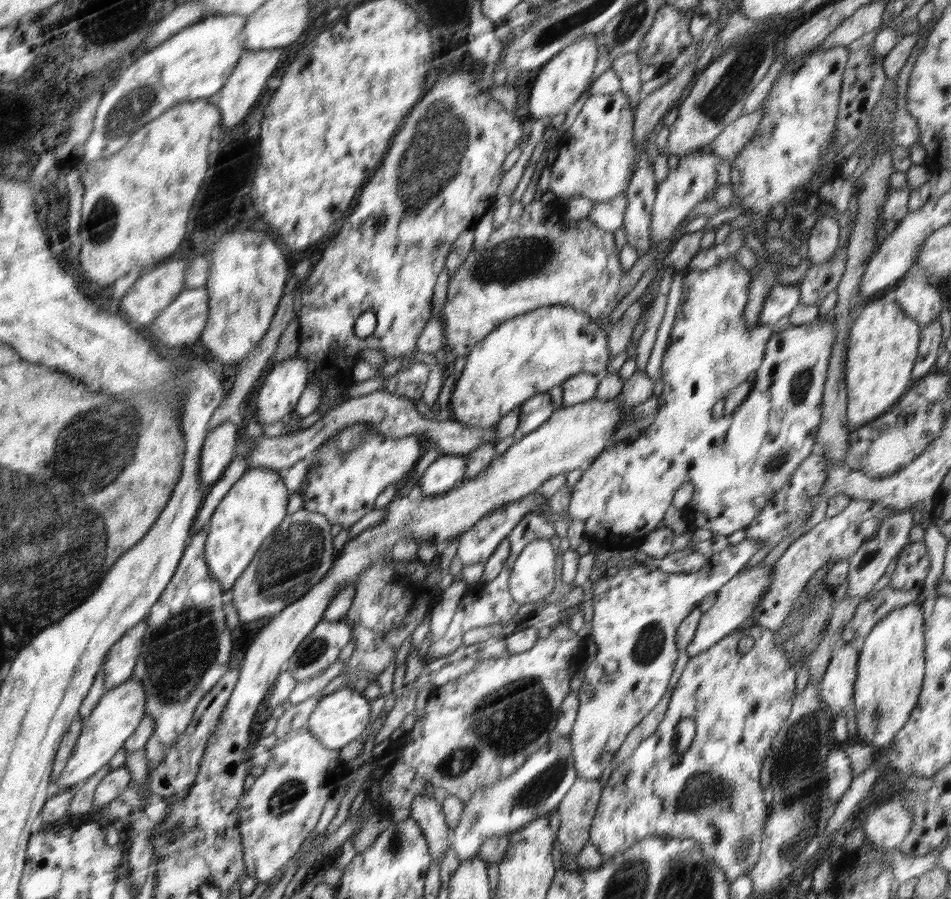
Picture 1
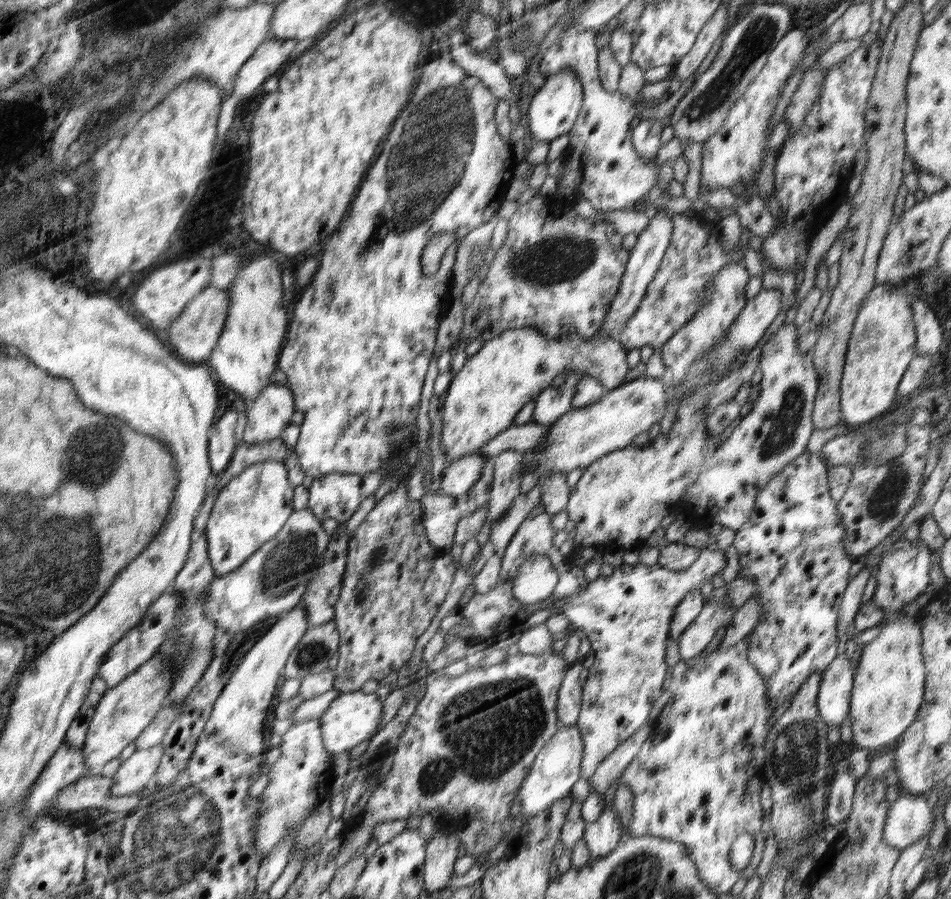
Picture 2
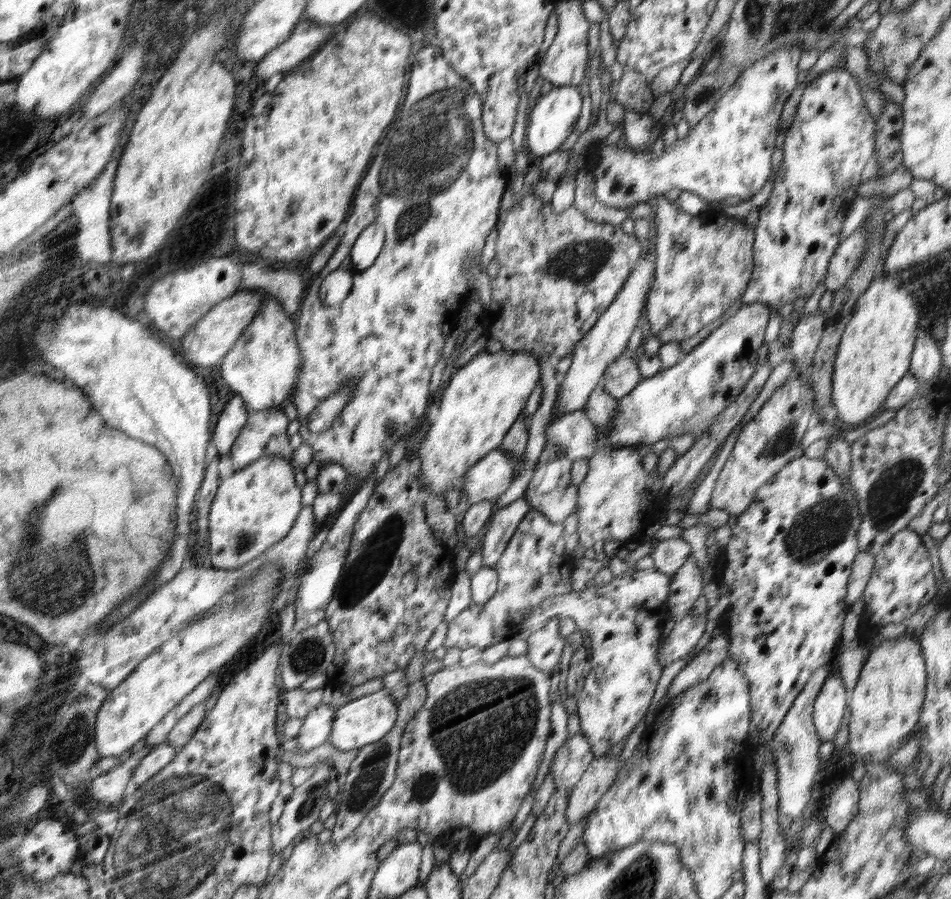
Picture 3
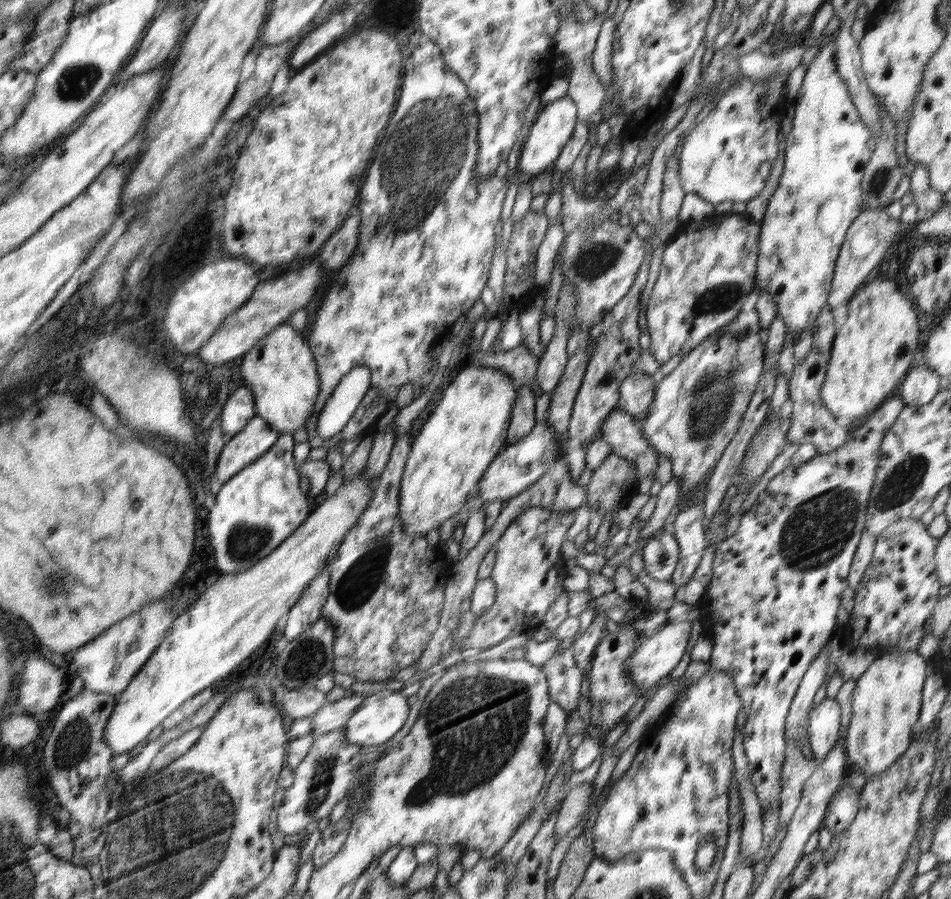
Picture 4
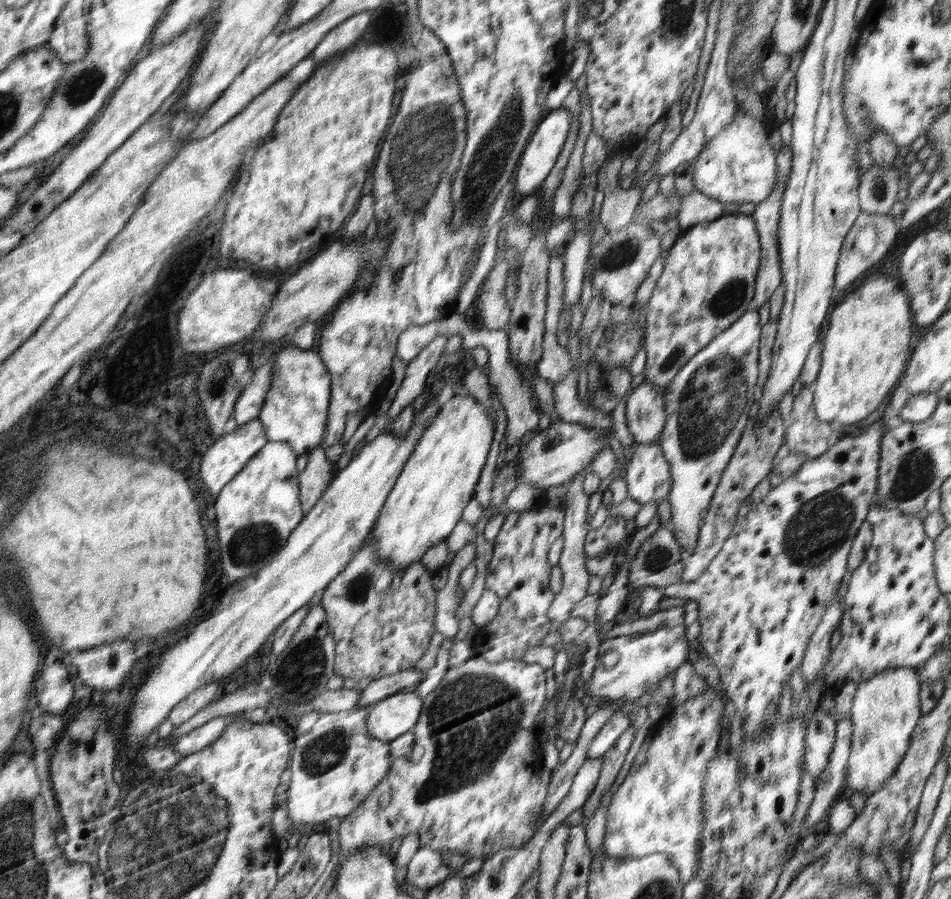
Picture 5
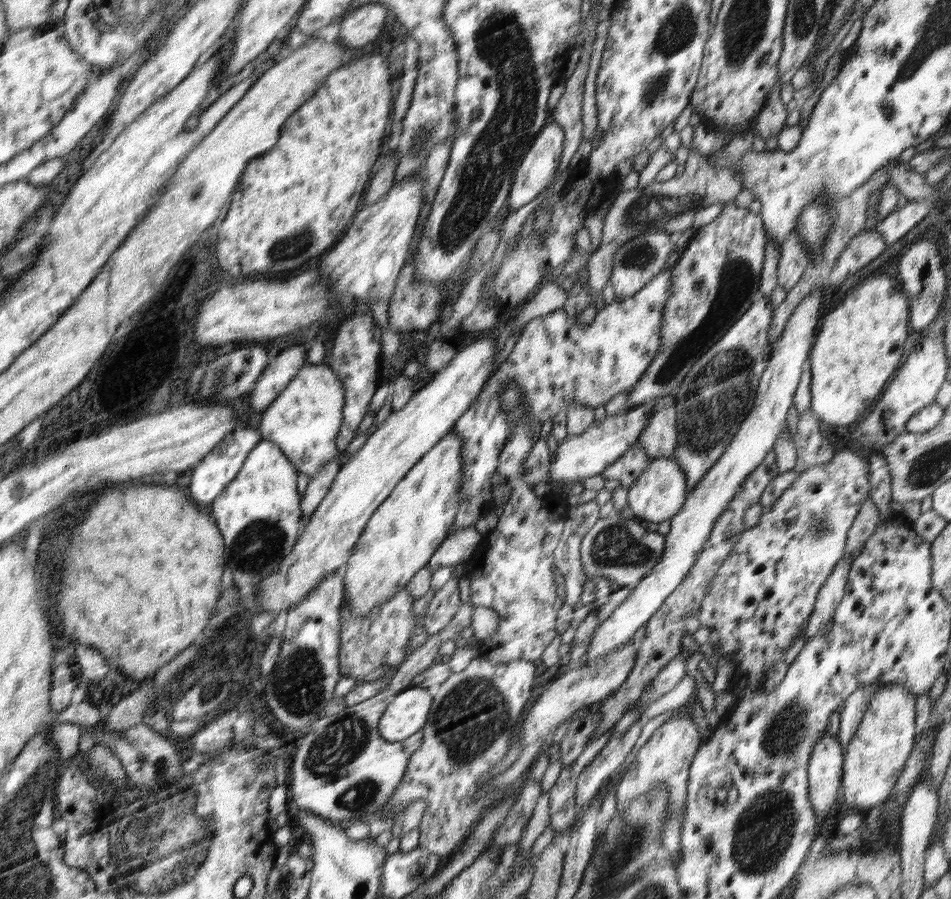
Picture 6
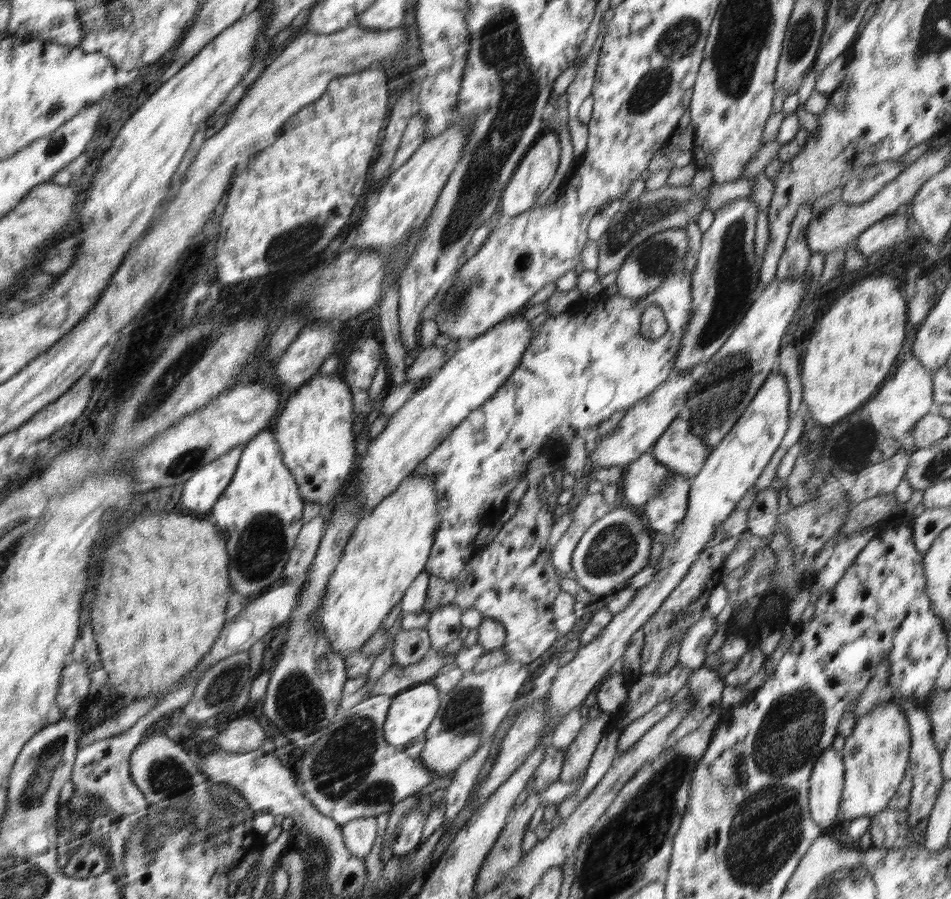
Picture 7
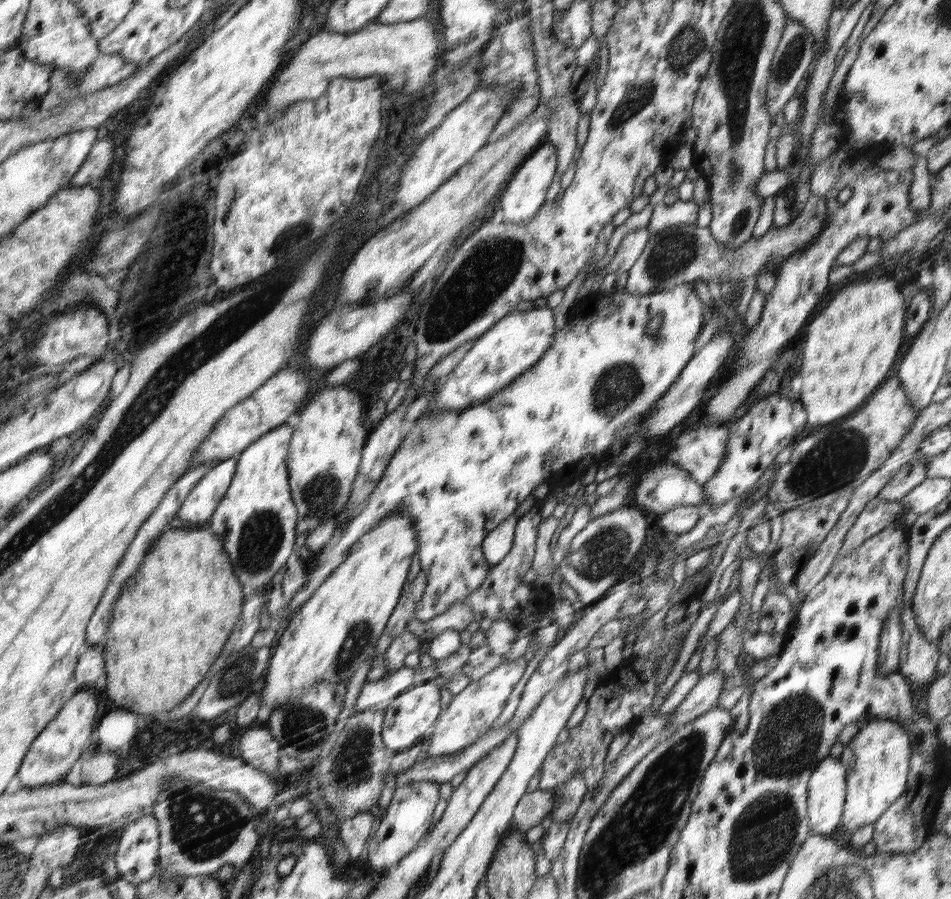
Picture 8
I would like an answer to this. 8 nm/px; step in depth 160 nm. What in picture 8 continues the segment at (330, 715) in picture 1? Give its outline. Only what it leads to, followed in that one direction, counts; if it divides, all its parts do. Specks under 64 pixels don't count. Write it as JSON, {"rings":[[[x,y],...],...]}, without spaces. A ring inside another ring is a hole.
{"rings":[[[418,681],[405,693],[400,694],[397,699],[392,700],[392,703],[385,710],[381,730],[383,746],[401,752],[420,744],[424,739],[428,739],[430,730],[441,713],[440,686],[432,682]]]}

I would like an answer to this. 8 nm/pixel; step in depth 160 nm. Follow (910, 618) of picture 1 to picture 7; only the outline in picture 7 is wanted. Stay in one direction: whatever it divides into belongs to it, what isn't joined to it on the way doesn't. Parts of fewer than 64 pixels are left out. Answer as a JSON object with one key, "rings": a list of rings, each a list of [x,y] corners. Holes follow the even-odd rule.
{"rings":[[[892,702],[878,704],[855,723],[842,750],[845,781],[839,811],[834,821],[836,828],[842,828],[842,818],[846,824],[850,824],[855,818],[871,818],[887,808],[886,805],[896,794],[908,768],[911,749],[909,730],[905,712]]]}

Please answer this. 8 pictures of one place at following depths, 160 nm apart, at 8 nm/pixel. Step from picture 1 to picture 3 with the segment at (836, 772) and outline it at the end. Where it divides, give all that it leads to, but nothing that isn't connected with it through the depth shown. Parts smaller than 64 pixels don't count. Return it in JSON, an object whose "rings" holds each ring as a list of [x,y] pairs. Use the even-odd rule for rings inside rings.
{"rings":[[[847,777],[830,796],[824,826],[830,827],[836,835],[842,833],[856,816],[858,803],[859,781]]]}

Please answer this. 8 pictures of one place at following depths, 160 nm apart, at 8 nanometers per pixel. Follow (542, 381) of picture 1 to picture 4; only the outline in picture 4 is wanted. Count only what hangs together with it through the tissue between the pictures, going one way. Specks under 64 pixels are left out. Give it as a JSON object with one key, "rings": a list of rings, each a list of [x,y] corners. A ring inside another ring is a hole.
{"rings":[[[478,364],[458,371],[411,444],[397,512],[405,534],[427,535],[464,507],[468,492],[506,442],[516,395],[512,379],[500,369]],[[637,372],[632,376],[628,375],[620,383],[617,408],[622,408],[634,416],[636,422],[640,424],[641,420],[647,418],[647,412],[653,401],[654,389],[659,381],[658,374],[649,375]]]}

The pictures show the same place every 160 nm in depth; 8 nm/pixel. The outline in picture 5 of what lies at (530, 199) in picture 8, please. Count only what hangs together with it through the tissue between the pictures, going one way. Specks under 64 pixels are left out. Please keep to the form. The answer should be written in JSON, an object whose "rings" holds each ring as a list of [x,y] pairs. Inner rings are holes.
{"rings":[[[559,108],[548,111],[547,115],[540,121],[540,124],[535,130],[535,134],[530,138],[524,153],[520,157],[514,192],[518,192],[520,196],[530,196],[539,192],[541,184],[550,174],[558,155],[562,152],[571,128],[572,115],[568,110]]]}

